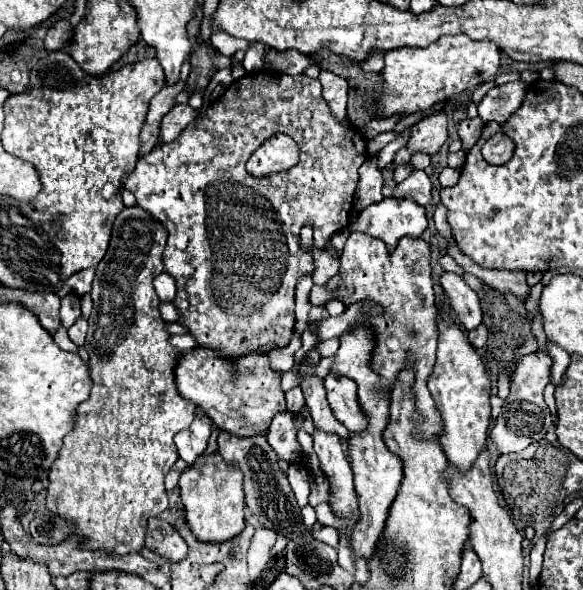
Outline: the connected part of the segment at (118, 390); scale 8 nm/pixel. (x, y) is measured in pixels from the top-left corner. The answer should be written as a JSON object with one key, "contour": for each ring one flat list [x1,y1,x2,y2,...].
{"contour":[[125,207,115,219,107,255,97,265,93,279,93,313,85,349,91,357,89,367,95,387,91,389,91,399,81,403,73,431,63,439,59,457,49,471,51,483,47,489,47,509,71,521,75,533,83,537,81,549,101,549,113,555,141,553,149,517,157,517,169,507,163,479,179,459,173,437,195,419,197,407,183,399,175,387,173,367,179,351,167,341,169,333,159,315,159,297,153,289,153,279,163,271,165,239,167,231,151,215,141,207]]}

